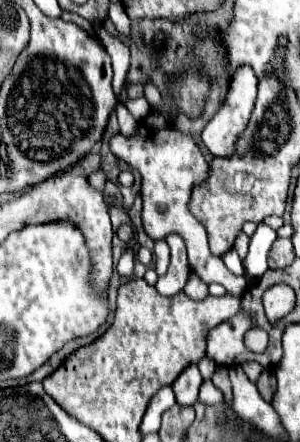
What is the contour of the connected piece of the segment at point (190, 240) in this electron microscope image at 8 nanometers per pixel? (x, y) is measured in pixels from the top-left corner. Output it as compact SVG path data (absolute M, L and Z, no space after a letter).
M151 111L137 127L137 131L131 137L125 137L121 133L113 135L111 151L129 163L133 169L137 169L143 177L141 185L141 197L143 197L143 227L151 239L165 239L169 233L177 233L185 239L187 253L189 253L189 265L191 269L209 285L209 283L221 283L227 293L241 295L247 287L245 277L233 275L221 257L213 255L209 251L207 243L207 231L200 222L193 217L188 209L191 189L201 185L205 177L209 177L209 163L199 151L197 143L191 135L179 131L175 125L171 125L169 117Z

